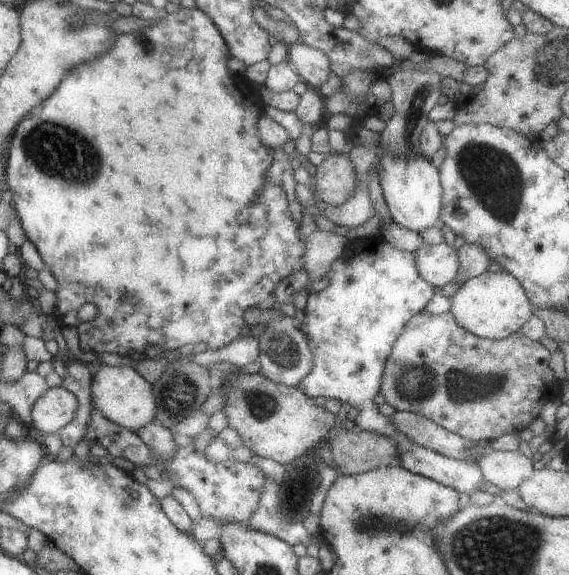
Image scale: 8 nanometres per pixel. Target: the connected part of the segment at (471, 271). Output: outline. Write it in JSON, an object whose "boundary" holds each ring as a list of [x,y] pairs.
{"boundary":[[[463,242],[456,254],[457,260],[459,260],[459,268],[453,276],[453,284],[463,284],[469,278],[479,276],[485,272],[491,262],[491,258],[485,254],[485,250],[477,244],[471,244],[471,242]]]}

